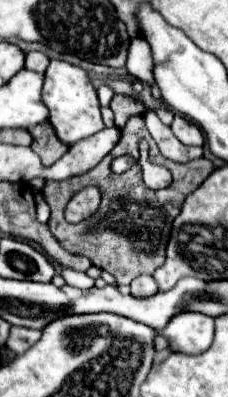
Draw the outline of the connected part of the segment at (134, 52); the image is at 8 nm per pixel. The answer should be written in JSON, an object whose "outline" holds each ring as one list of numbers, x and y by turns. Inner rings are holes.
{"outline":[[131,38,125,68,127,68,127,72,131,76,149,82,151,88,153,88,153,96,155,98,161,98,159,96,159,88,155,88,155,82,151,80,151,50,147,48,147,44,143,44,143,40]]}

